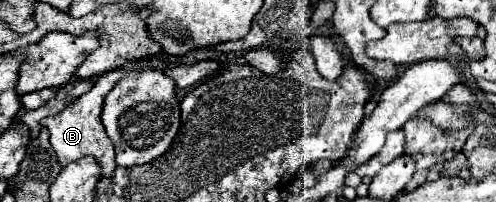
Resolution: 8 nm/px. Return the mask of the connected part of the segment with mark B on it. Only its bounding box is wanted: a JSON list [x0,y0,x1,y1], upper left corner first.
[42,60,165,176]

